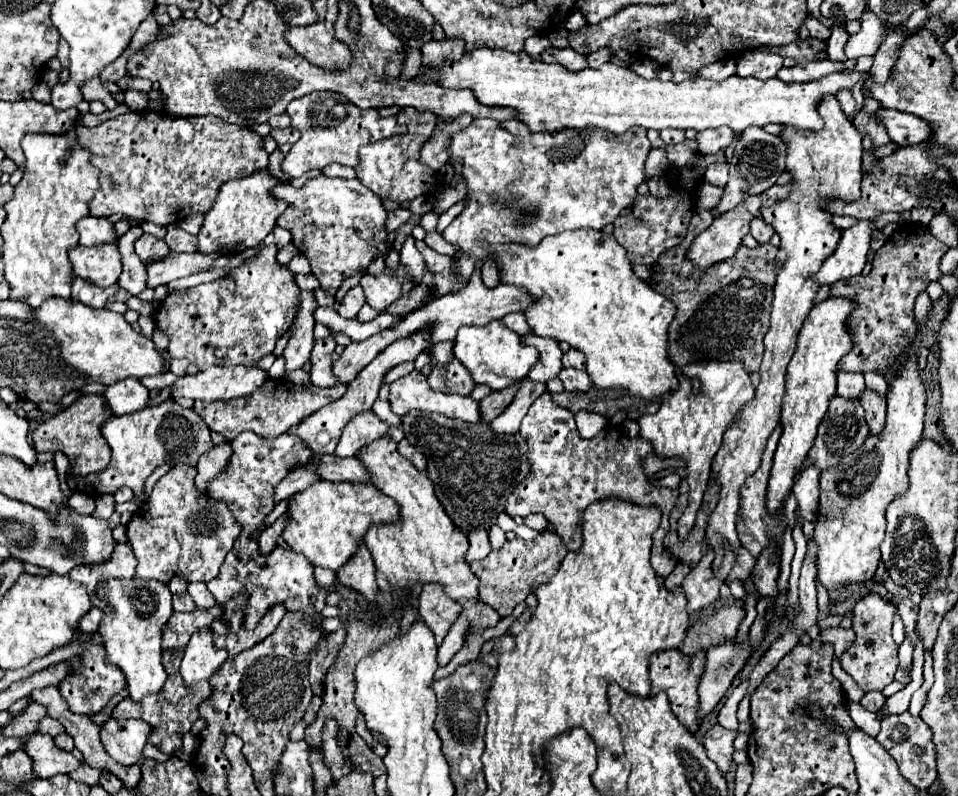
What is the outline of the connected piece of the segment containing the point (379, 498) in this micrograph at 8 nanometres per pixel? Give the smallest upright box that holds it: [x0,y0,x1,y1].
[282,480,398,572]

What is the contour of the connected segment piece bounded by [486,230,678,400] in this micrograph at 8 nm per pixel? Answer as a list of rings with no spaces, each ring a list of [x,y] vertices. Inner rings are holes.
[[[576,230],[548,236],[534,248],[500,244],[486,250],[498,266],[502,284],[522,286],[534,296],[534,302],[524,310],[532,332],[582,350],[594,386],[624,388],[646,400],[658,400],[678,386],[666,352],[666,332],[676,306],[632,272],[626,250],[614,236]]]

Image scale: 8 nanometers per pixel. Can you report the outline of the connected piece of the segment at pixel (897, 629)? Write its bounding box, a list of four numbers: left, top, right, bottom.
[892,613,905,646]

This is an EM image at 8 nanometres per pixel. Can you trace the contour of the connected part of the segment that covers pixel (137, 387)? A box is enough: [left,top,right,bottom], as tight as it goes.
[102,376,150,416]

